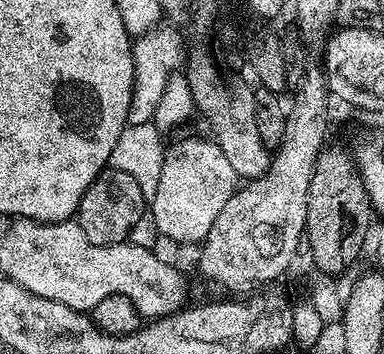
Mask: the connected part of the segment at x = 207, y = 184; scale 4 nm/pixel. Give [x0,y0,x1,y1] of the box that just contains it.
[149,138,239,244]

